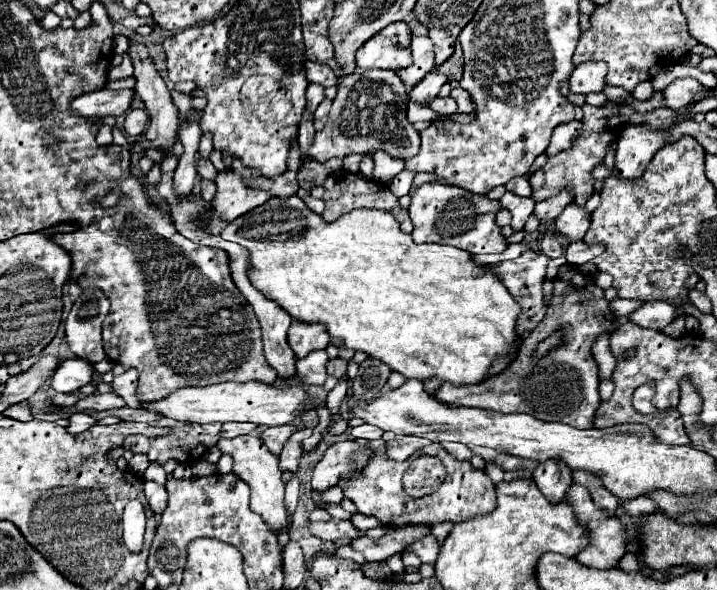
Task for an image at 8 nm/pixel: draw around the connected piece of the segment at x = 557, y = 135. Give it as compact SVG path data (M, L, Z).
M571 121L569 125L559 125L559 129L555 129L551 143L547 147L547 157L553 157L565 149L569 149L573 145L573 141L579 137L581 133L581 123L579 121Z

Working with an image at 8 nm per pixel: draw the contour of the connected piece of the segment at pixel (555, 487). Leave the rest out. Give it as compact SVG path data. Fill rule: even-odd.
M551 459L545 463L539 463L533 471L533 481L537 483L539 491L553 503L561 501L573 483L571 479L571 469L563 465L559 459Z

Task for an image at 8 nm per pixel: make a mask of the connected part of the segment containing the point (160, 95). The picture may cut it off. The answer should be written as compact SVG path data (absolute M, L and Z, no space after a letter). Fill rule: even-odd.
M129 39L129 49L127 49L131 61L133 61L133 67L135 67L135 79L137 79L137 85L135 85L135 91L137 95L143 99L145 103L145 109L151 117L149 121L149 127L145 131L145 137L147 141L155 143L155 145L161 145L165 151L171 151L171 145L173 141L177 139L177 129L179 129L179 119L177 119L177 109L171 101L171 91L167 89L161 73L155 69L155 63L153 63L153 57L149 55L149 49L141 43L141 41L135 41L135 39Z

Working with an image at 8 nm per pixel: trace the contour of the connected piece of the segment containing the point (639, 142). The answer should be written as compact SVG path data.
M627 125L623 137L617 140L615 175L621 179L639 179L651 157L665 143L667 133L649 131L647 125Z

